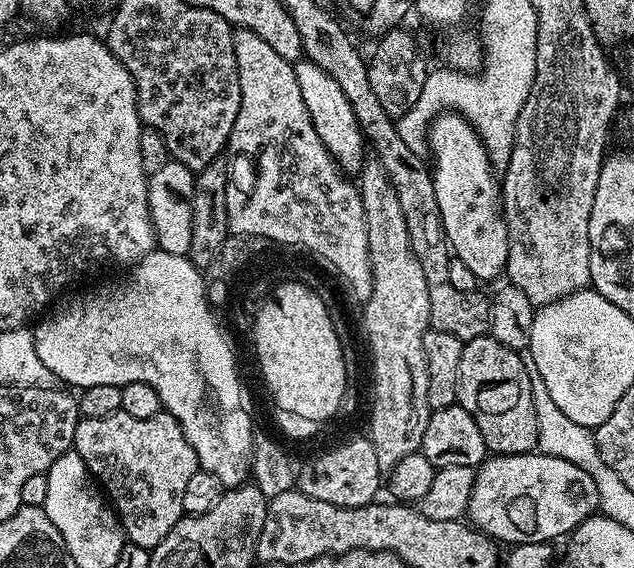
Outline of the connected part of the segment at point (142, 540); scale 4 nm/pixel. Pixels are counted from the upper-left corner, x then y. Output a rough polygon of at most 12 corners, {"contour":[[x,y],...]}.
{"contour":[[160,411],[77,423],[73,451],[130,544],[155,549],[185,516],[200,467]]}

